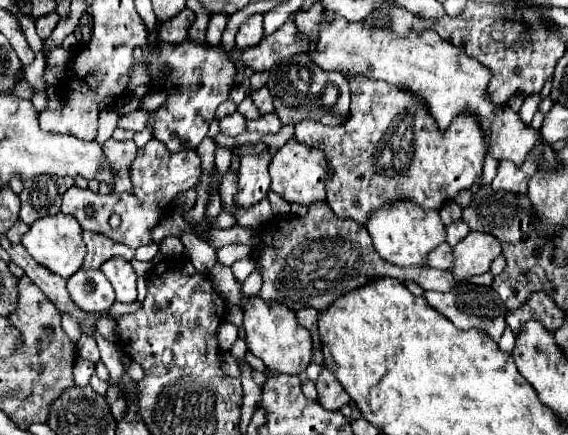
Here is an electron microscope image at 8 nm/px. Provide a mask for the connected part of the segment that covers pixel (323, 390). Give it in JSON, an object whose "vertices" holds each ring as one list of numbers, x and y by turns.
{"vertices":[[322,368,316,380,316,390,318,390,318,402,328,410,340,410,346,402,350,402,350,396,340,388,338,380,332,376,328,368]]}

